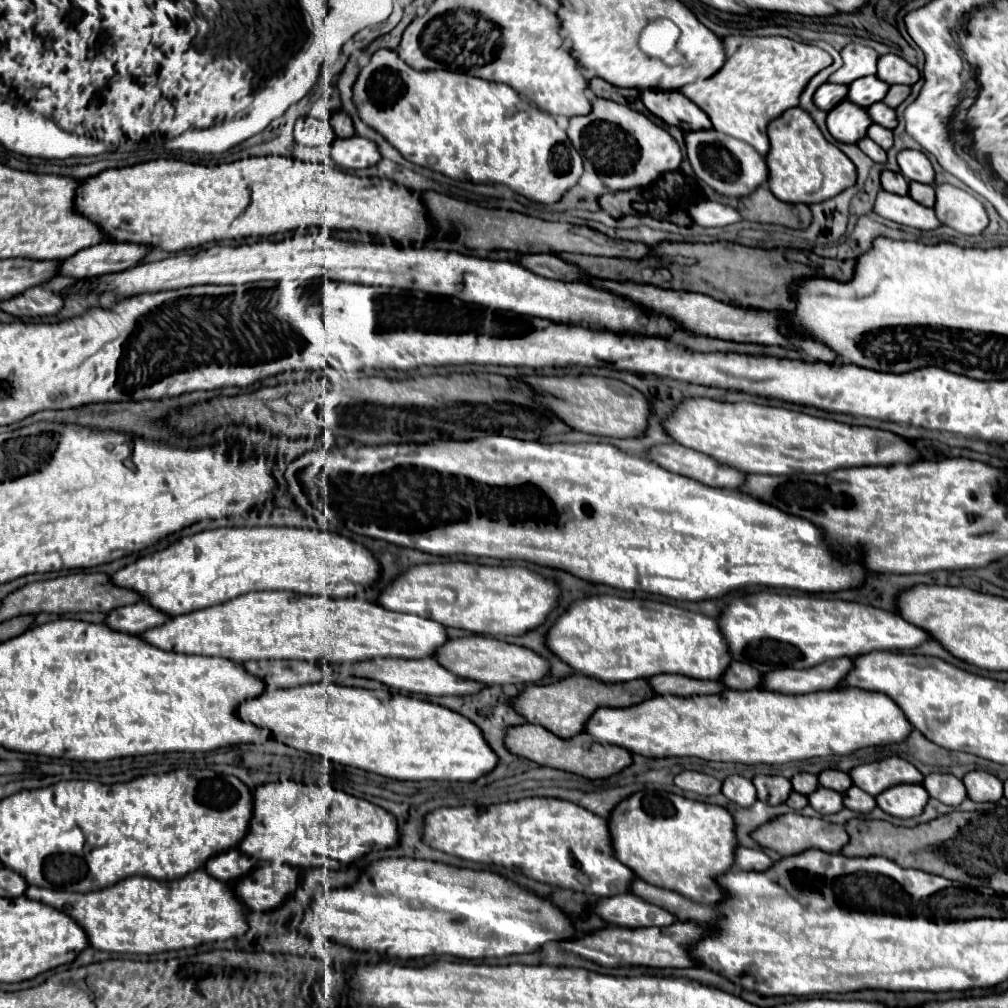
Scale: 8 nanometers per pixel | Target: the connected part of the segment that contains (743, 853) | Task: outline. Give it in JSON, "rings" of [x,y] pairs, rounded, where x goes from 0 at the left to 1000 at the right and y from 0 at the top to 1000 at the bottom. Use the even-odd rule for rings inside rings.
{"rings":[[[734,839],[730,843],[730,859],[732,863],[740,863],[740,865],[760,865],[762,861],[766,861],[768,853],[764,849],[760,849],[756,843],[746,843],[746,841],[738,841]]]}

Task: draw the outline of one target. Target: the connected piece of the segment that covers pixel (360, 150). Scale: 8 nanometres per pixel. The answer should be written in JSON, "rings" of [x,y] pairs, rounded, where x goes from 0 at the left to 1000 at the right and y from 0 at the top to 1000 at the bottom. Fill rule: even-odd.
{"rings":[[[351,133],[347,137],[331,139],[329,157],[337,167],[367,167],[375,163],[377,151],[373,141]]]}

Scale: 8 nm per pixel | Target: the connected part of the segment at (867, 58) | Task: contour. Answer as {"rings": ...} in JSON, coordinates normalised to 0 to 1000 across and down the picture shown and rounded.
{"rings":[[[841,44],[835,52],[837,65],[829,69],[821,79],[827,83],[843,83],[849,77],[857,77],[863,73],[869,73],[869,62],[871,62],[871,52],[867,48],[855,46],[855,44]]]}

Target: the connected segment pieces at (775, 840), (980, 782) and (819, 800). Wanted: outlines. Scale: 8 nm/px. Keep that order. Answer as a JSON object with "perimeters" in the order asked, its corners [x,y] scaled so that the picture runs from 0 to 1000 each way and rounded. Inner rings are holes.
{"perimeters":[[[[792,806],[778,808],[770,815],[762,815],[762,819],[754,819],[754,823],[748,823],[746,829],[750,835],[754,835],[756,841],[764,841],[776,849],[788,849],[788,847],[800,845],[804,841],[817,843],[823,847],[831,847],[841,837],[841,825],[837,823],[837,819],[823,817],[815,812],[800,812]]],[[[976,764],[960,766],[954,776],[960,792],[966,796],[990,796],[994,792],[994,776]]],[[[812,780],[806,788],[802,788],[802,796],[813,808],[829,808],[837,802],[835,790],[827,784],[821,784],[821,782],[815,782],[815,780]]]]}

